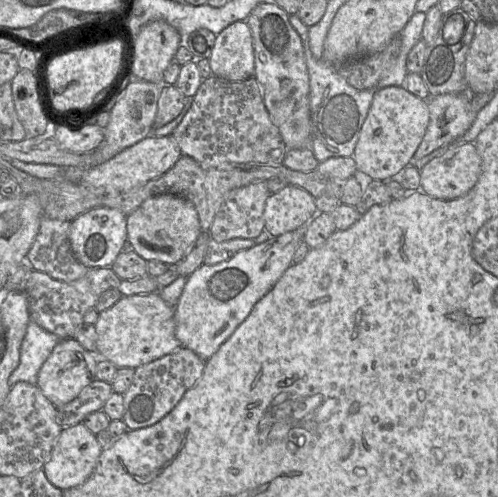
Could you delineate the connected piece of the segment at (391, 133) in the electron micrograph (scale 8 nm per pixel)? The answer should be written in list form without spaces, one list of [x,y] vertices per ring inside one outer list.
[[[389,86],[374,94],[361,127],[353,159],[358,173],[366,179],[387,181],[410,161],[420,145],[430,120],[428,103],[402,86]]]

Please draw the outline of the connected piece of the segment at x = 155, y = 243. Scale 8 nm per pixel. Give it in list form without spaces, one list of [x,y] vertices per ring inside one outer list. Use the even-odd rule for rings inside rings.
[[[175,194],[154,195],[127,216],[127,239],[134,251],[146,261],[161,261],[169,266],[183,258],[201,232],[194,204]]]

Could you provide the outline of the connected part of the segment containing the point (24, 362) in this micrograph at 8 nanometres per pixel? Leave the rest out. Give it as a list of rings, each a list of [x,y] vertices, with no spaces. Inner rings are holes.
[[[30,319],[20,347],[19,364],[8,379],[10,387],[20,381],[35,385],[41,366],[59,340]]]

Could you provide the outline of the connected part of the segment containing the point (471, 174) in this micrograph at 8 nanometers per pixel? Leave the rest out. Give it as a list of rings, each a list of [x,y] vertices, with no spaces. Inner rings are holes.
[[[475,143],[448,149],[420,170],[422,191],[436,199],[453,200],[465,195],[477,183],[482,159]]]

